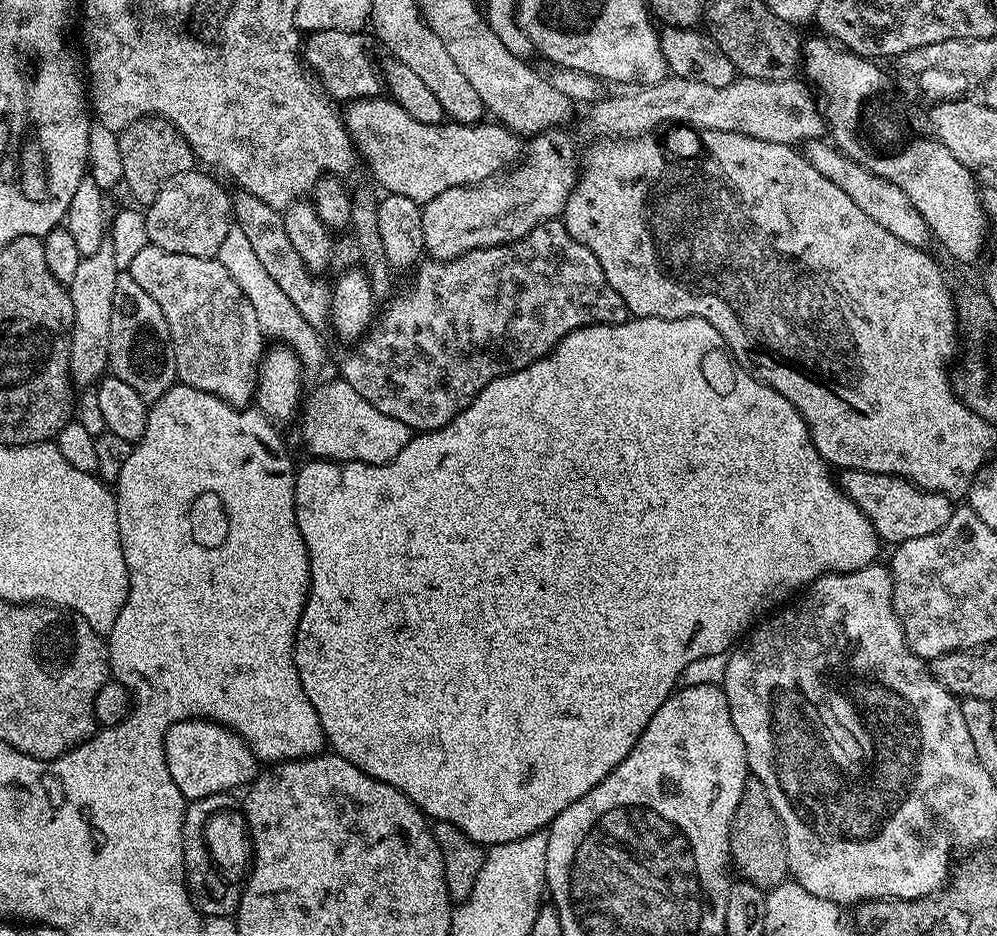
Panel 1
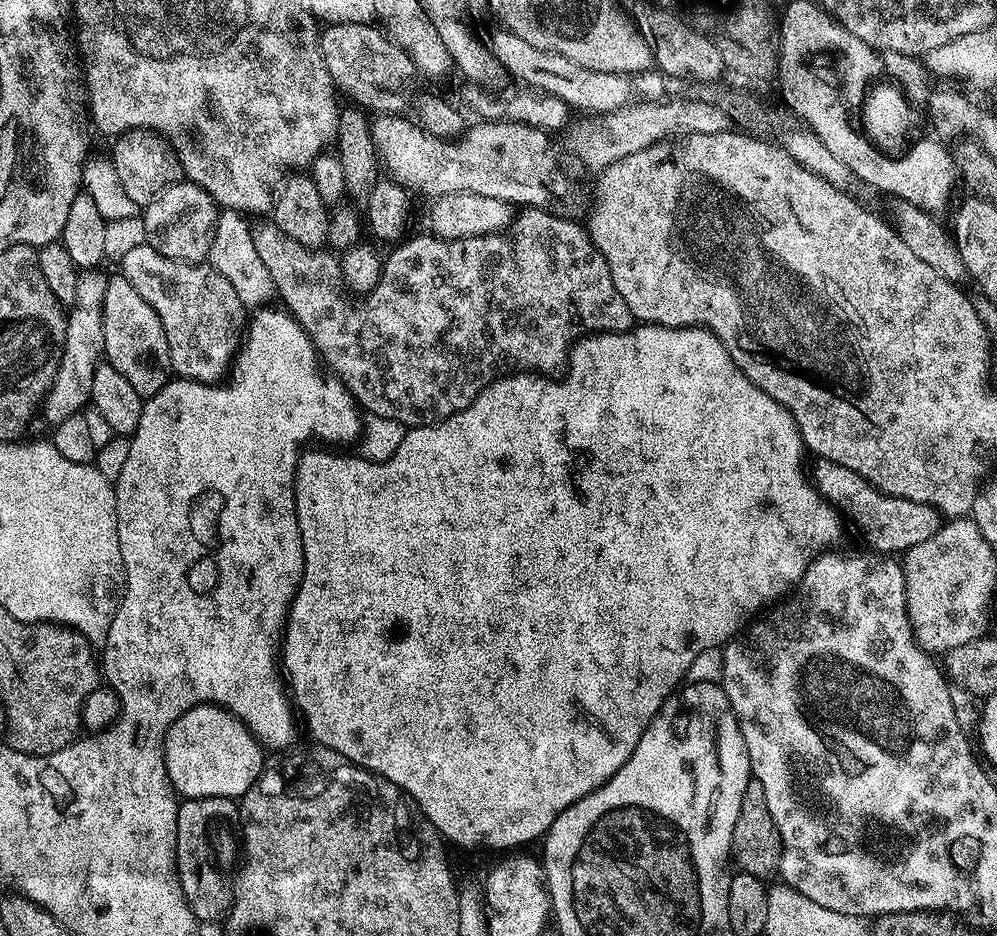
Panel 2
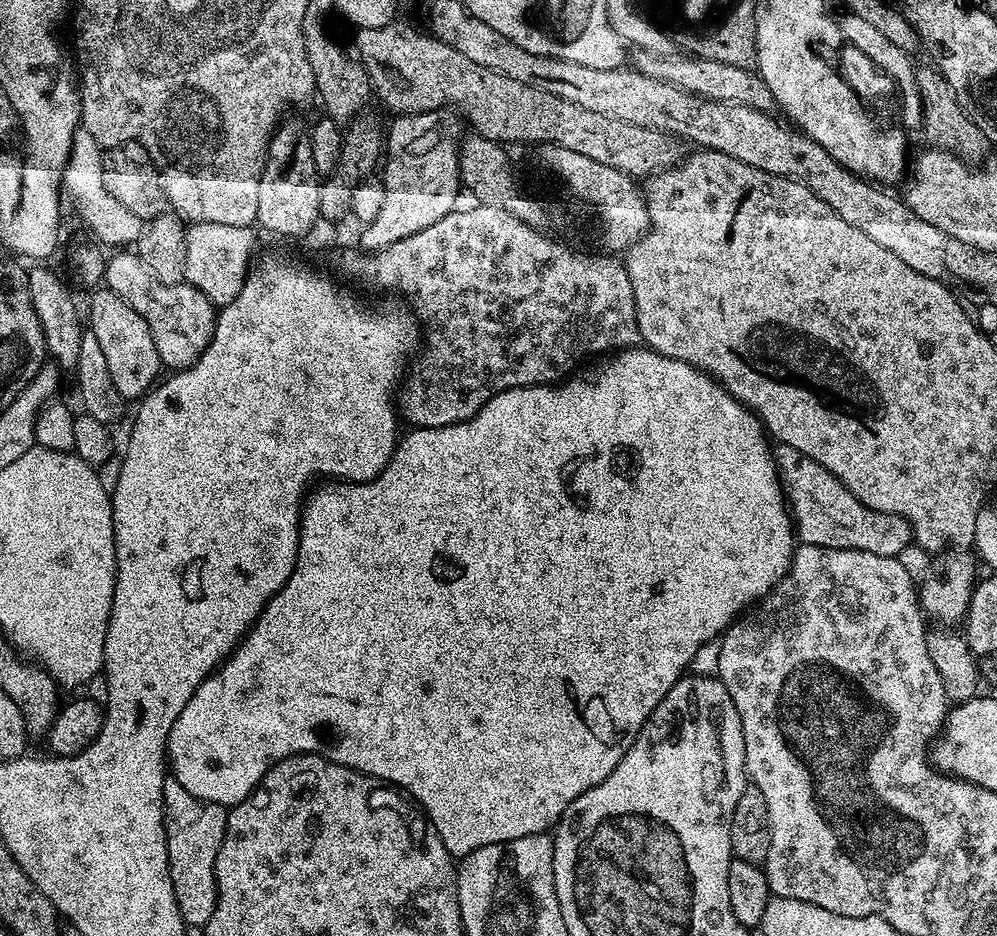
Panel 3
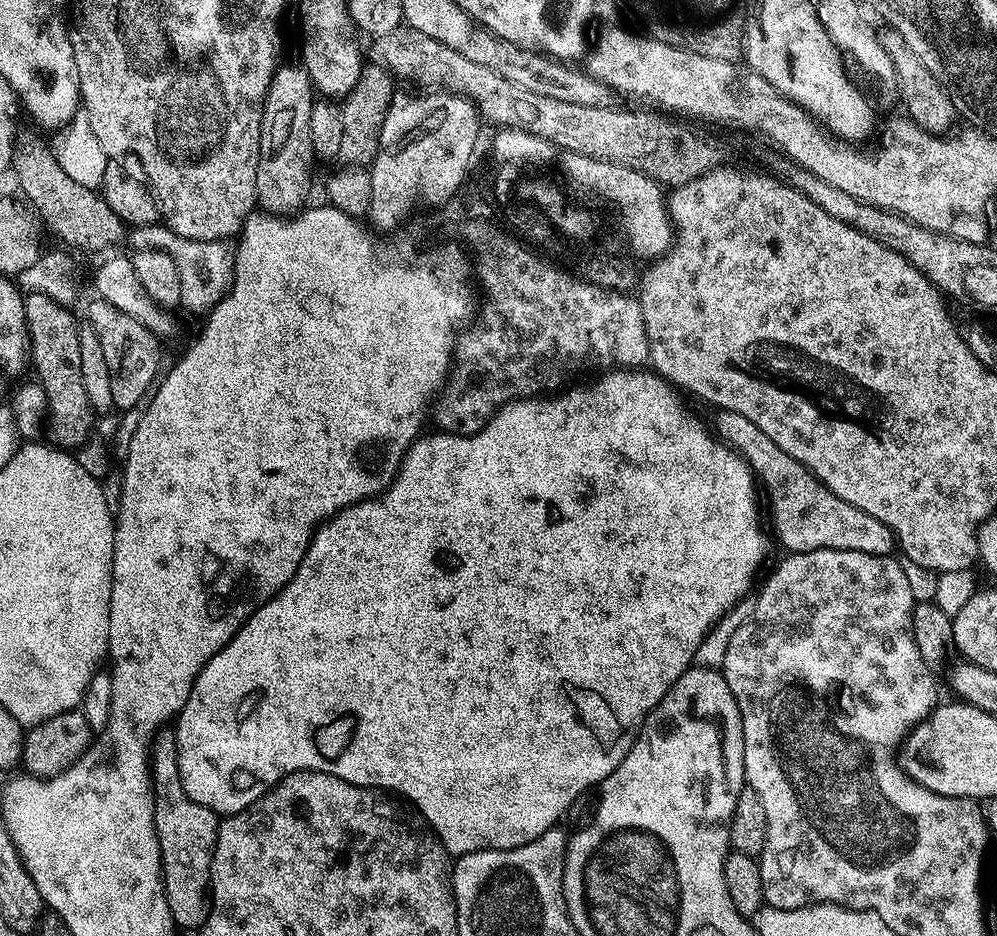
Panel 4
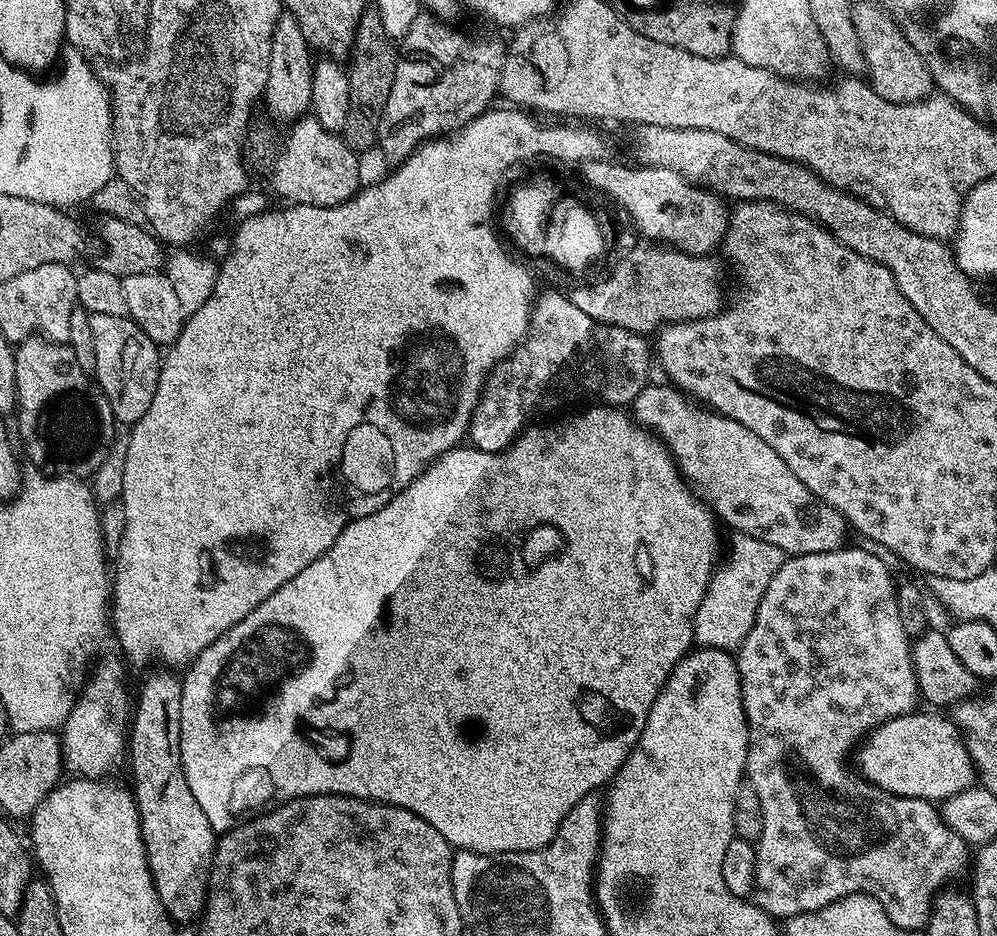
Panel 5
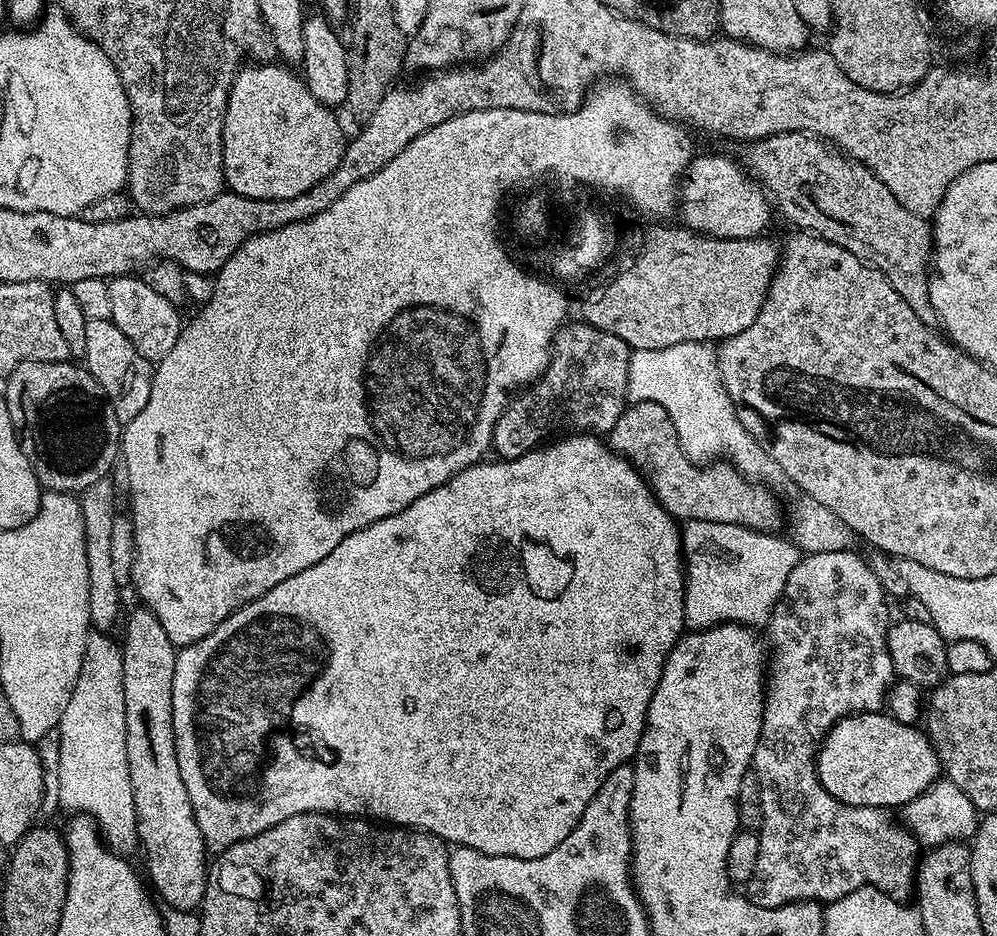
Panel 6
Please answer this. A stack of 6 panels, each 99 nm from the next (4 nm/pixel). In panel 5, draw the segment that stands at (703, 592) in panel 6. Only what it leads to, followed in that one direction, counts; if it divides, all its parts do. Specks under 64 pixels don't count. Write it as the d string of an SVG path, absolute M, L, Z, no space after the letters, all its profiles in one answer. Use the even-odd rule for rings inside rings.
M739 534L731 538L732 549L729 550L728 557L726 552L713 571L706 586L706 594L698 606L698 614L694 614L692 635L693 641L699 647L723 652L732 652L739 648L746 634L750 634L750 626L754 626L762 594L766 594L770 578L778 574L786 559L784 552L778 550L778 546L770 546L770 542L762 542L762 538L750 538Z

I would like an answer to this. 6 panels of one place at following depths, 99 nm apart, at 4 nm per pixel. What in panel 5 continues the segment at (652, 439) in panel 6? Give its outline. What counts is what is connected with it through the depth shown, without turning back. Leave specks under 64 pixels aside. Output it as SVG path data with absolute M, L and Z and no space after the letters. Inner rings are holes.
M649 382L633 398L630 405L631 415L640 427L647 428L663 442L676 461L680 475L688 481L692 491L723 523L725 520L733 528L733 533L762 538L762 542L778 546L778 550L782 550L785 557L818 554L845 547L847 540L844 539L850 535L847 520L842 514L838 514L838 510L834 510L834 506L822 502L810 490L806 490L802 482L798 482L790 466L786 466L786 462L782 462L782 457L774 451L774 446L762 442L762 438L758 438L754 430L746 430L742 422L734 422L734 418L721 416L704 406L697 406L690 402L689 397L679 388L668 382L663 383Z

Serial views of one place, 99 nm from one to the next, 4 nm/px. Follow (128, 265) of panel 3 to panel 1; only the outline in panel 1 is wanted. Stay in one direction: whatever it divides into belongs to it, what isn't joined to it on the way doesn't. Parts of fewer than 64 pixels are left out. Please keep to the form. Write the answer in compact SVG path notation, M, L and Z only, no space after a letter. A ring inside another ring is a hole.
M148 243L135 255L126 272L134 278L134 282L138 282L138 286L142 286L142 290L146 290L146 294L150 294L150 298L154 298L154 302L158 302L158 306L162 306L162 314L166 314L166 326L170 326L174 346L177 381L194 390L217 396L237 408L249 407L256 395L258 361L266 351L266 337L258 322L258 314L254 314L254 306L246 294L238 290L238 282L230 278L230 270L222 266L220 259L174 254Z

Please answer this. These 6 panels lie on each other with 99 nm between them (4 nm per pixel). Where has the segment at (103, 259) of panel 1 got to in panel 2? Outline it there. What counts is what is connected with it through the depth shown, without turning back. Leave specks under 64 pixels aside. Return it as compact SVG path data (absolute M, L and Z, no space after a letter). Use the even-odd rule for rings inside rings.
M96 270L83 271L78 275L78 286L74 293L74 302L67 311L64 348L60 352L60 365L42 399L42 414L48 426L61 424L70 414L81 411L91 401L94 370L101 363L104 351L102 334L102 306L106 296L108 276Z

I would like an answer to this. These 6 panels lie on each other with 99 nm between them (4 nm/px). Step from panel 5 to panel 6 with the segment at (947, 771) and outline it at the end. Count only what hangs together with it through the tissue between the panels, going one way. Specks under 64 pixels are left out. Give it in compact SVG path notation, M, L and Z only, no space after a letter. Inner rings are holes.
M883 711L842 718L826 733L816 753L816 773L822 786L838 802L850 806L903 809L942 776L932 741L918 729L899 724Z

